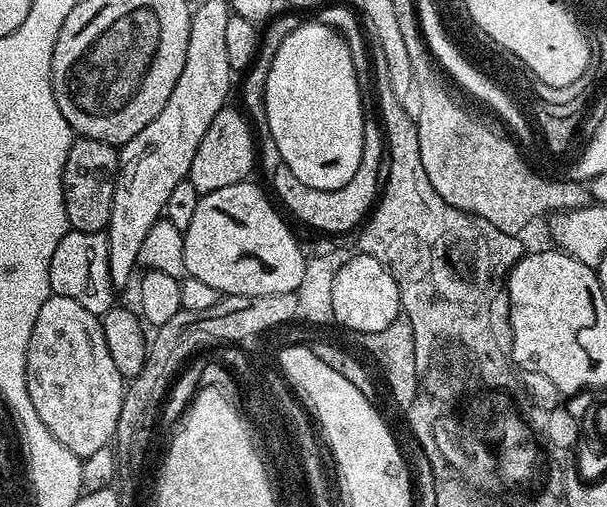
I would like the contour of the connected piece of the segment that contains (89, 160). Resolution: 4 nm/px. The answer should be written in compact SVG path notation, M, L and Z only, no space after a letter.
M82 137L72 142L63 170L63 200L70 230L85 233L106 232L118 175L119 151L112 144Z

